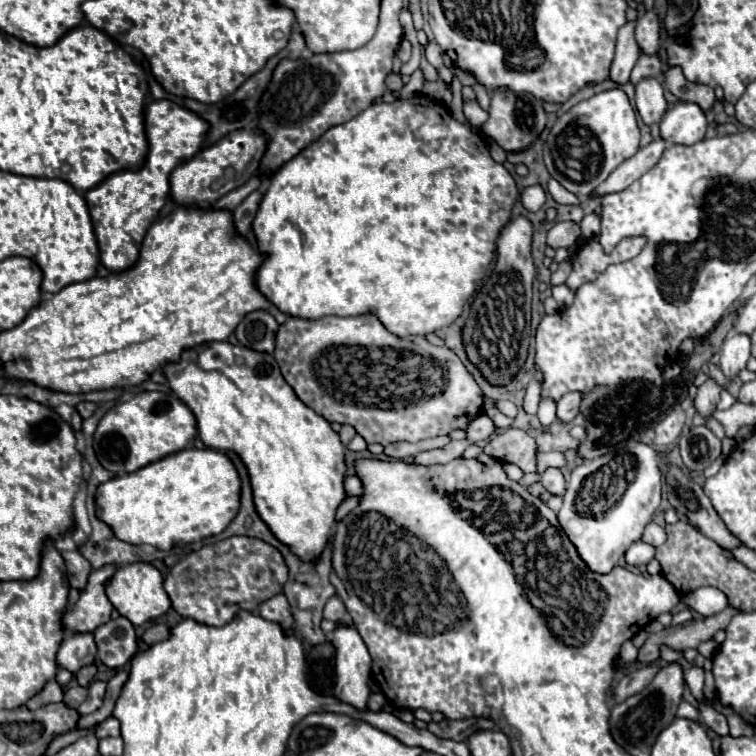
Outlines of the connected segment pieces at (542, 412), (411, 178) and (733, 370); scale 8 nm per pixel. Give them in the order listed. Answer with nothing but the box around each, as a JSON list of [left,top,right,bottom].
[[537,399,555,427],[253,95,519,337],[719,335,751,381]]

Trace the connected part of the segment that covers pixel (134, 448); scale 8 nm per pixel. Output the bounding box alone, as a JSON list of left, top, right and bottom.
[95,391,197,475]

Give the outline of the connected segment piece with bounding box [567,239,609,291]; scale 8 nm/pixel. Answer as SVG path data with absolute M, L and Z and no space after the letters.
M589 239L579 253L571 259L573 271L567 277L567 287L571 291L575 291L579 285L583 285L585 281L593 281L609 263L605 263L605 253L599 245L597 239Z

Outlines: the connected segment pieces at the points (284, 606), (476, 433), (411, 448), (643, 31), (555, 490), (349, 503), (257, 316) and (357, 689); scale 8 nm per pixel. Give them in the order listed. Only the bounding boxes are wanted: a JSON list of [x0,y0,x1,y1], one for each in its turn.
[[259,595,293,631],[467,413,495,443],[385,437,451,461],[635,11,659,55],[539,467,565,495],[335,496,361,522],[235,309,277,353],[333,627,371,711]]

